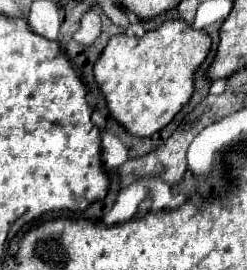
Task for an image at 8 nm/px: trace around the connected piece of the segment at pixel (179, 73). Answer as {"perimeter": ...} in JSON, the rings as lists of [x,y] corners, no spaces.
{"perimeter":[[[169,20],[145,36],[113,36],[93,66],[95,82],[111,116],[133,136],[151,136],[165,128],[193,94],[193,76],[205,60],[211,40],[183,20]]]}

